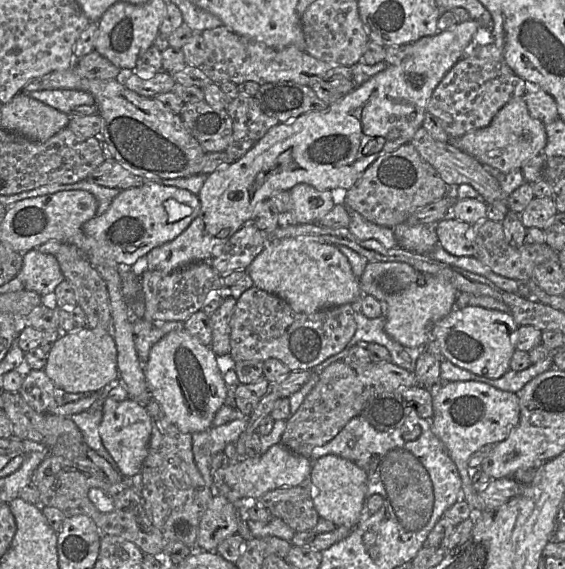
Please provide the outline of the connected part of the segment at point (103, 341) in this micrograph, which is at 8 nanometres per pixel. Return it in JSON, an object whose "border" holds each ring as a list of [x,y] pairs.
{"border":[[[83,328],[71,333],[61,332],[61,336],[47,354],[47,362],[43,370],[56,388],[66,393],[98,391],[119,377],[115,340],[104,328]]]}

